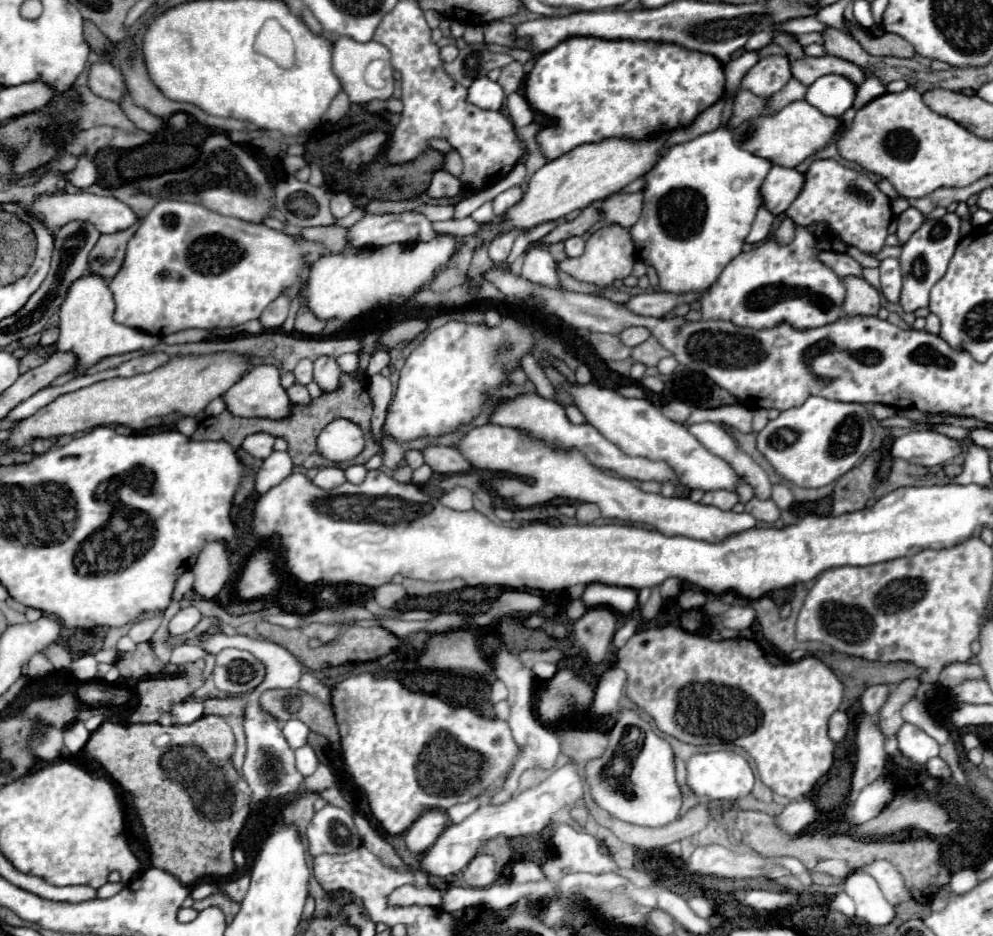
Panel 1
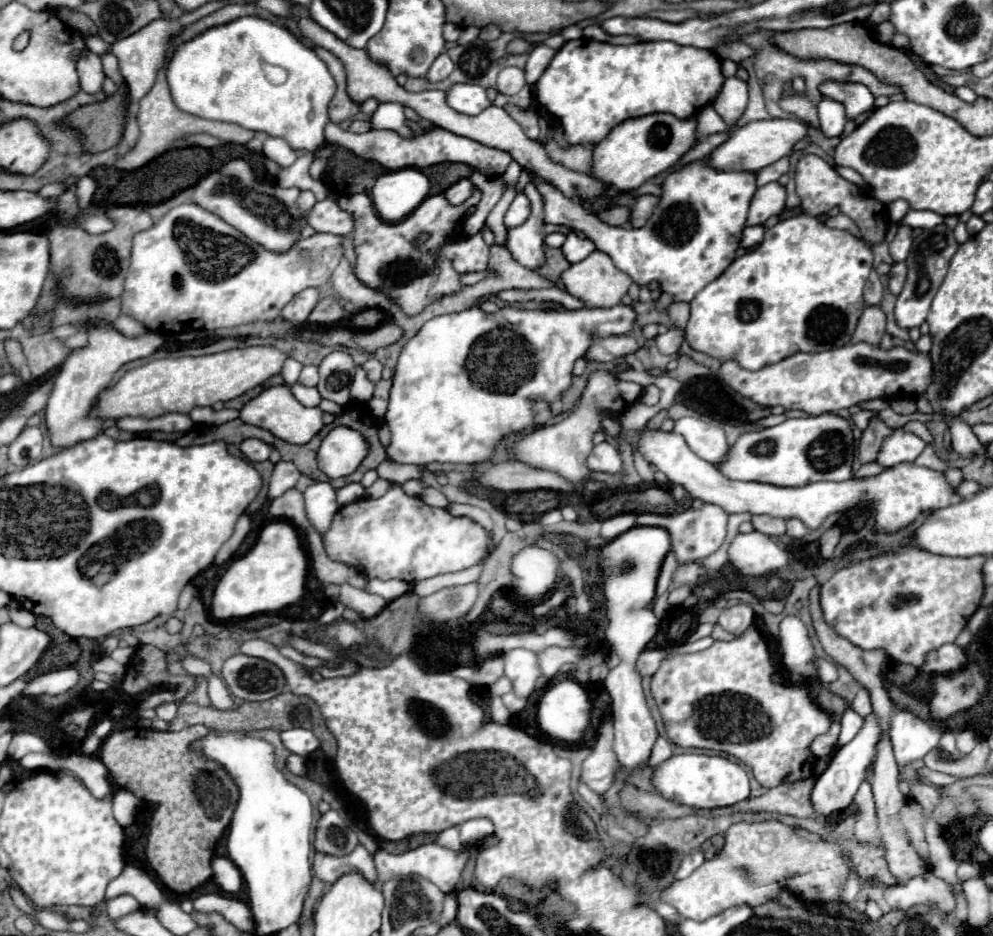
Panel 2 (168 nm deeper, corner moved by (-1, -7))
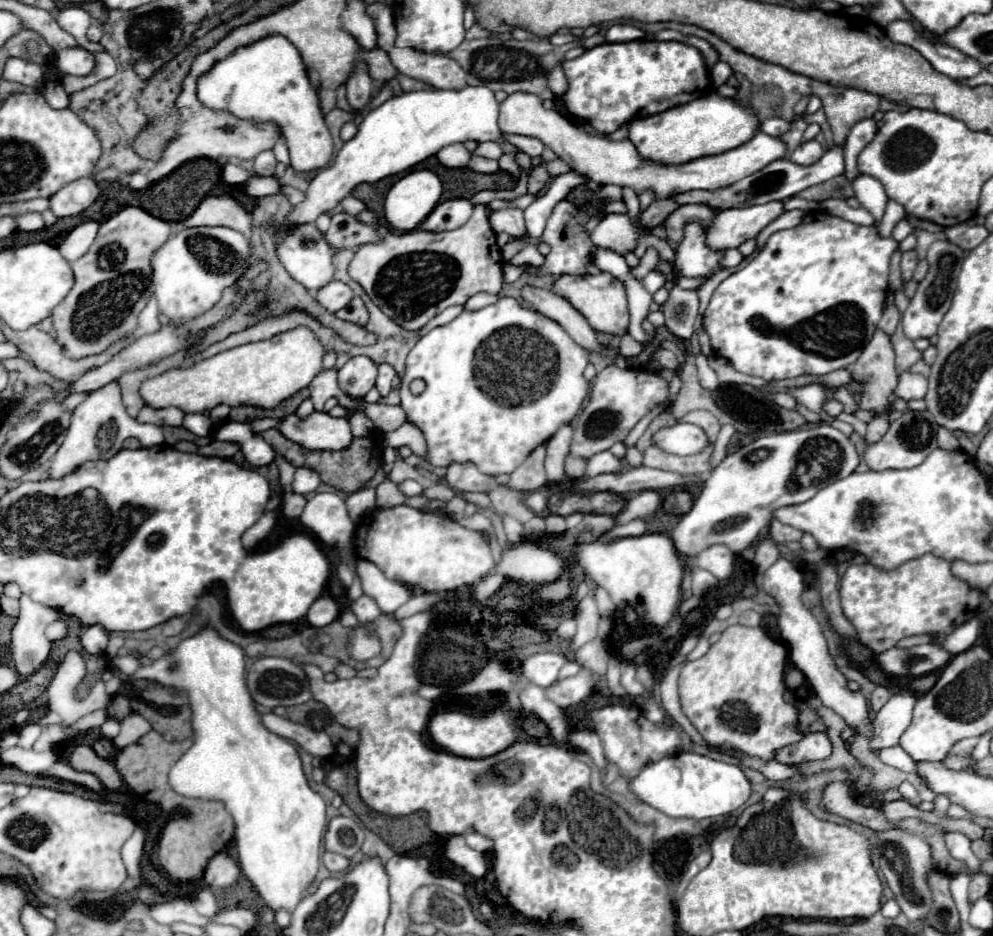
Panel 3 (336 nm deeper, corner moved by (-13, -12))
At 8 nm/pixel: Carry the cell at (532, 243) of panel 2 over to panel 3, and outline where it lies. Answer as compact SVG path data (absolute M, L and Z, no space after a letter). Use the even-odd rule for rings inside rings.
M508 208L508 210L500 210L500 212L492 212L490 214L490 226L492 226L492 230L496 234L506 232L512 240L524 238L528 244L534 244L534 246L540 244L540 240L526 238L528 232L526 232L526 226L524 226L524 216L522 216L522 210L518 210L518 208Z

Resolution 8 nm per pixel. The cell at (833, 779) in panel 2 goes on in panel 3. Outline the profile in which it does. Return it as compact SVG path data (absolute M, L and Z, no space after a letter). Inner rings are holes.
M898 692L894 694L874 716L874 732L870 736L870 748L882 750L890 746L898 746L902 732L908 728L912 720L912 708L916 704L914 694Z

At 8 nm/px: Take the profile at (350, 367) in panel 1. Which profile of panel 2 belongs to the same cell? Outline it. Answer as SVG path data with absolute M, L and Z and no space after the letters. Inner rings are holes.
M362 369L356 371L350 393L352 393L352 399L356 399L356 401L368 401L368 399L372 397L372 393L374 393L374 385L366 379L366 375L364 375Z

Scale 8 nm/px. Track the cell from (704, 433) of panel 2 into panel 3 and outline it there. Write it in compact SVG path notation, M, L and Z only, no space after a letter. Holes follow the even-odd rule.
M678 422L670 428L656 432L654 444L670 454L692 456L692 454L700 454L702 450L706 450L710 442L708 442L706 432L700 426Z

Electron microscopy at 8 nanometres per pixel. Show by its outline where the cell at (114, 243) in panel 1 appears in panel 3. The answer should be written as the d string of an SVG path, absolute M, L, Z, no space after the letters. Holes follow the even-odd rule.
M126 206L100 224L90 250L72 262L72 272L76 276L74 288L52 312L58 342L68 358L98 354L120 336L134 332L136 318L146 306L146 288L152 278L150 254L162 246L168 236L168 222L154 218L136 206Z

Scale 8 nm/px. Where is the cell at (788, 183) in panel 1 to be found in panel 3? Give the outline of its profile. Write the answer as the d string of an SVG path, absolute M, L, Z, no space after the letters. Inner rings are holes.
M780 200L722 210L712 220L706 244L710 248L738 248L744 240L756 238L770 222L774 222L782 214L784 202Z

